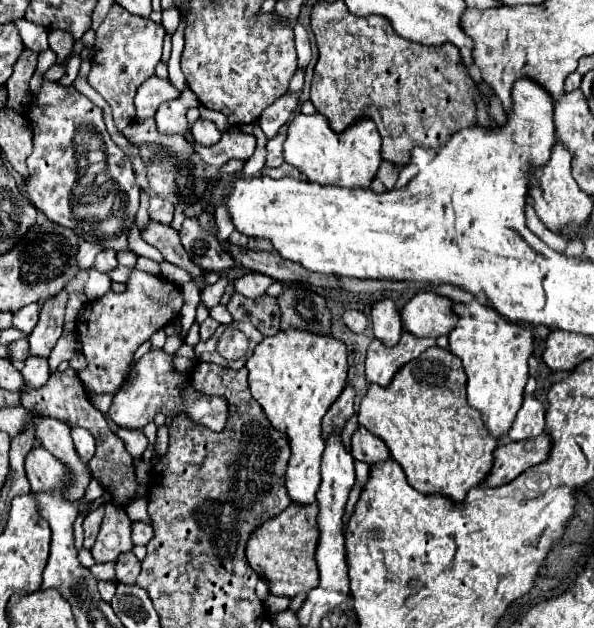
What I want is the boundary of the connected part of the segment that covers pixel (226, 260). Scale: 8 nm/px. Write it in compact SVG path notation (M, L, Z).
M187 218L183 222L183 228L179 230L181 244L189 258L203 270L211 272L225 272L233 266L233 260L229 254L225 254L217 242L217 238L207 232L203 226L199 226L197 218Z

